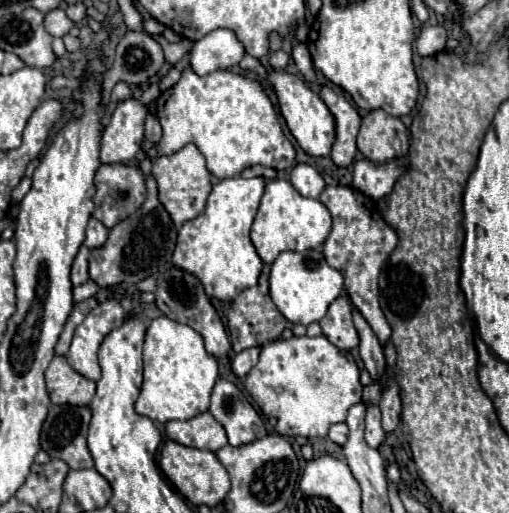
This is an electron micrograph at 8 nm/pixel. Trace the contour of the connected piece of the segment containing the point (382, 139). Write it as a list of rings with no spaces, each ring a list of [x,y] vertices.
[[[371,110],[357,134],[357,148],[371,162],[387,162],[391,158],[406,156],[409,149],[409,134],[400,118],[385,110]]]

